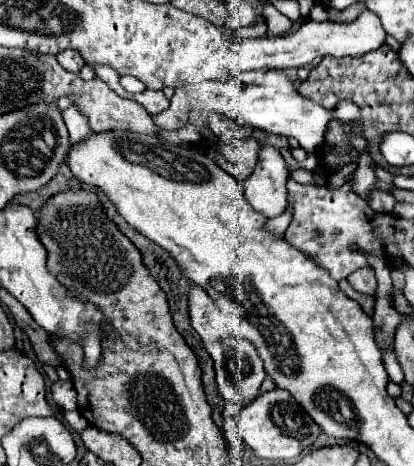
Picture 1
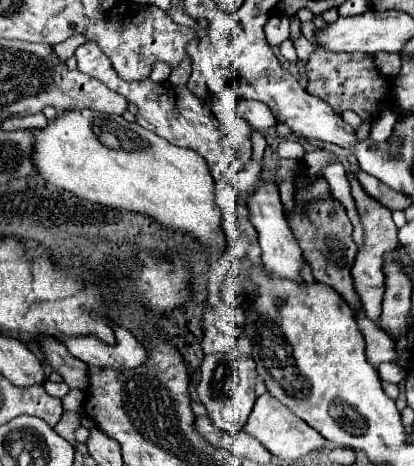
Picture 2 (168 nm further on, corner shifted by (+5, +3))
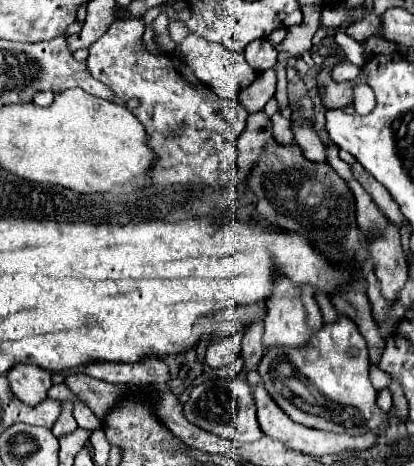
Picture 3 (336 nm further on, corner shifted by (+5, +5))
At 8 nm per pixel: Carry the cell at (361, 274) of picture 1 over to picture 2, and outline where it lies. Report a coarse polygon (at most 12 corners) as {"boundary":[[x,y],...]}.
{"boundary":[[354,174],[352,196],[364,246],[352,268],[368,318],[382,312],[384,252],[398,248],[392,212],[366,196]]}

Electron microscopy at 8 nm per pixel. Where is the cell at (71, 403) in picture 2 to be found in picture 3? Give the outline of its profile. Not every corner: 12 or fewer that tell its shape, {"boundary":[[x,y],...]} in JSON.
{"boundary":[[62,402],[62,416],[54,424],[56,438],[72,434],[78,424],[72,416],[72,404]]}

